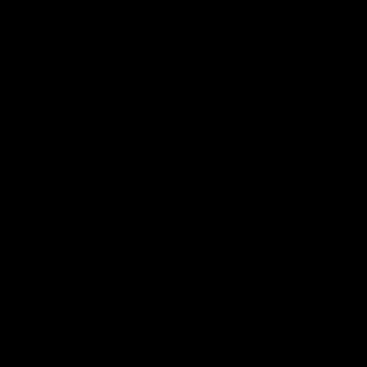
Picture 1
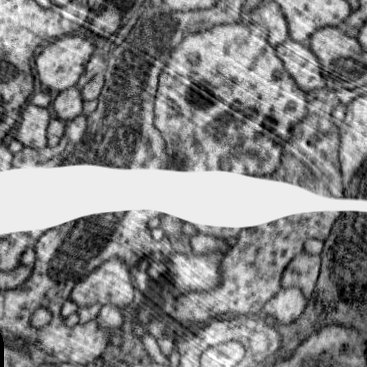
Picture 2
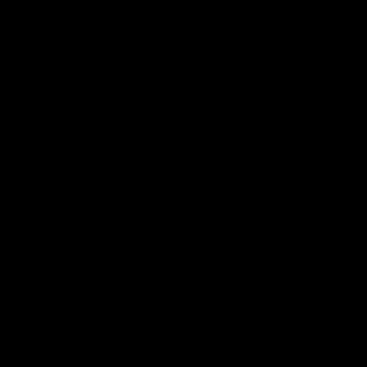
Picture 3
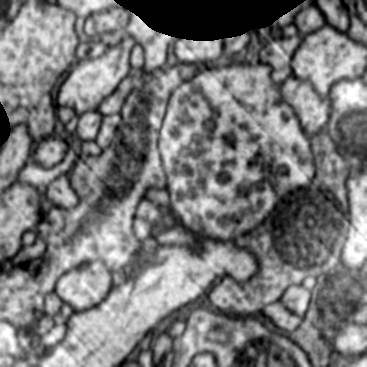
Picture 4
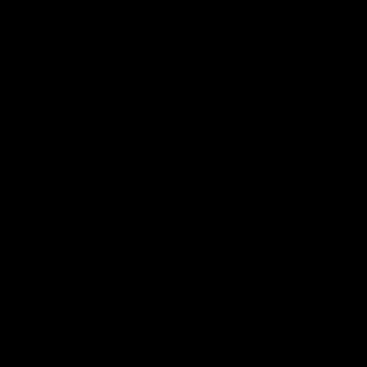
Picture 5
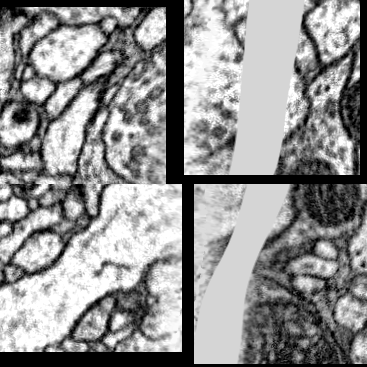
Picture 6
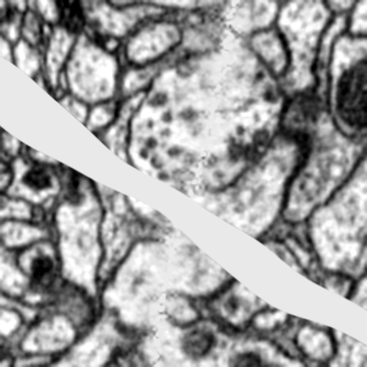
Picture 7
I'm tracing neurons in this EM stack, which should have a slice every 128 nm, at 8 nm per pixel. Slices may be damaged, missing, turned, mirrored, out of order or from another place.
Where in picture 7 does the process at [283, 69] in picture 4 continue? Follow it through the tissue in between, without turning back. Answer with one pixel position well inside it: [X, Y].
[260, 12]

